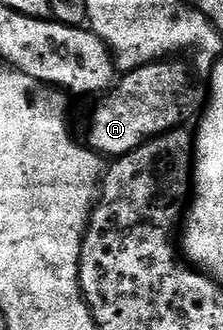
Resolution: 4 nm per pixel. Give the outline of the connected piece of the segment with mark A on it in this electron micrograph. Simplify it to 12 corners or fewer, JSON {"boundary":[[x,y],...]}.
{"boundary":[[183,60],[126,71],[86,145],[117,159],[180,129],[205,98]]}

